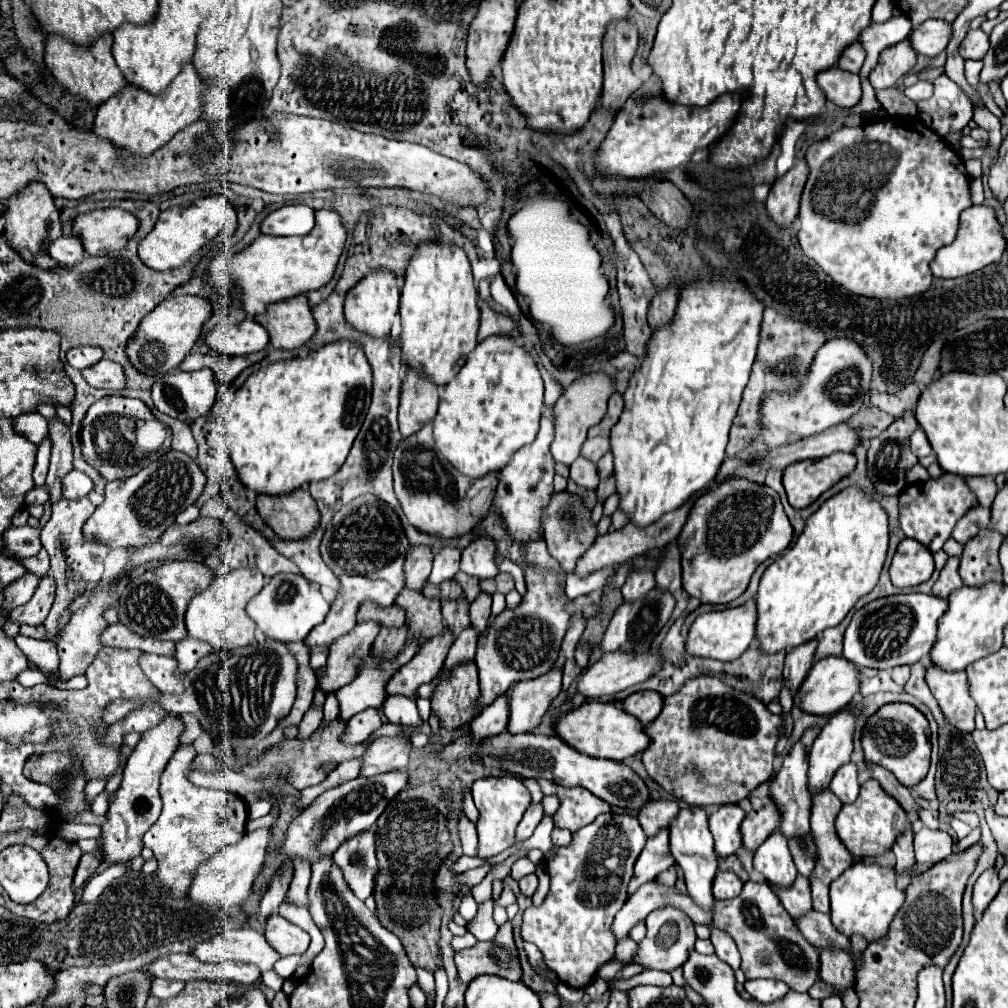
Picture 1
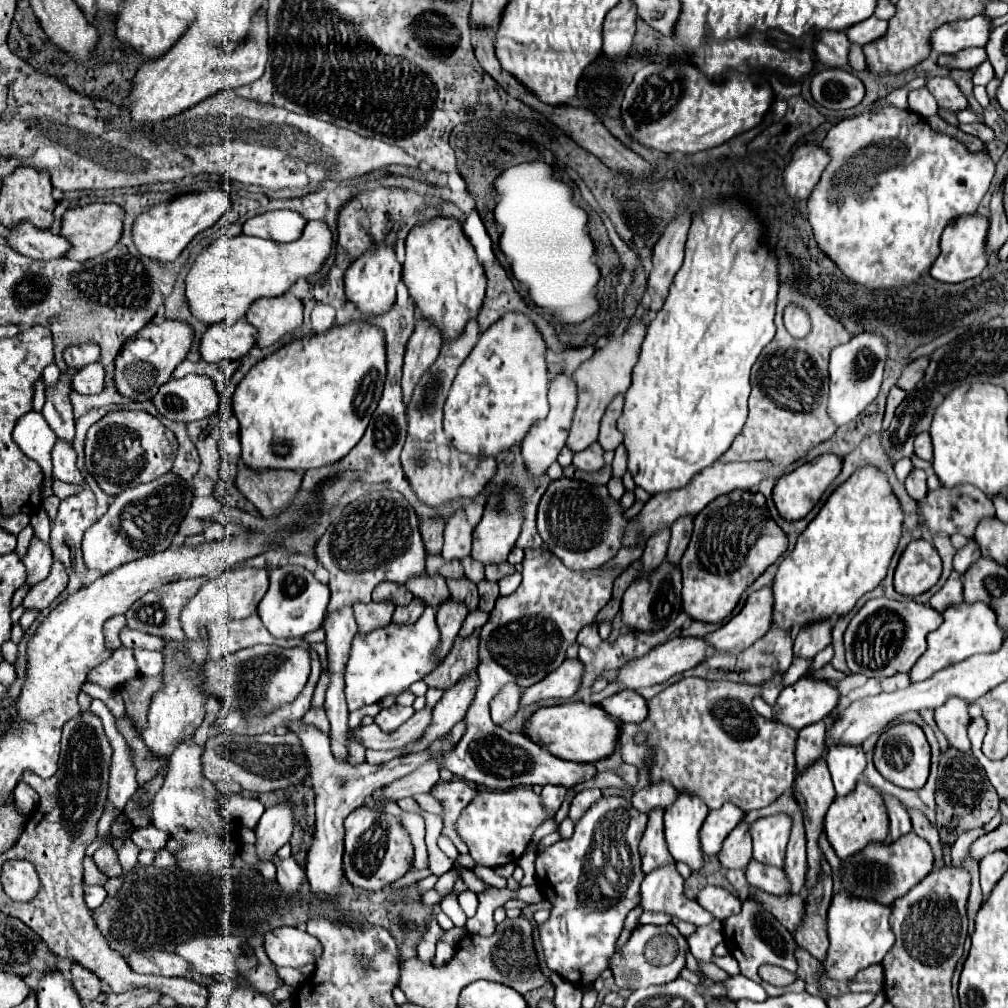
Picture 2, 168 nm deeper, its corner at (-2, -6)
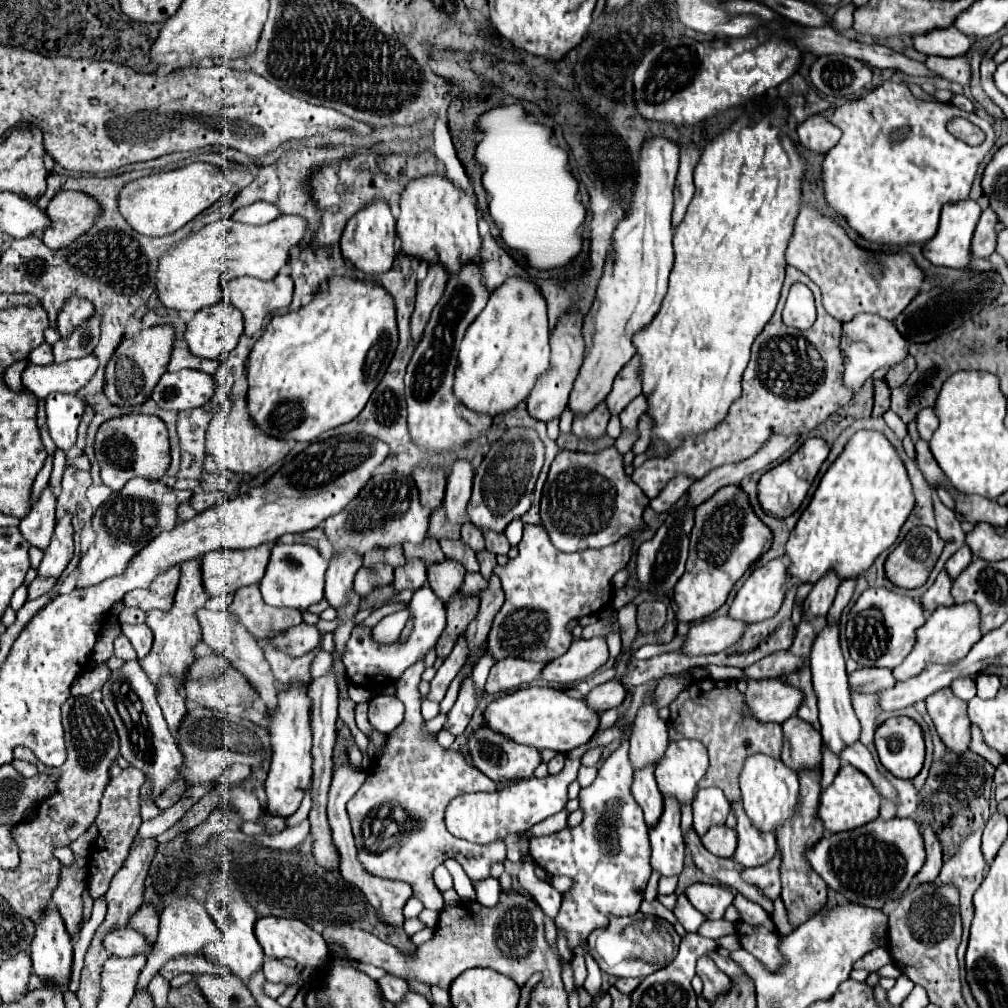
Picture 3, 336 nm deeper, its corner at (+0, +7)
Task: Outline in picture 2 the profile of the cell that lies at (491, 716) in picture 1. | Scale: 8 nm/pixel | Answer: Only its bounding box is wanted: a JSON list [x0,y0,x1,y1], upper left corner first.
[491,684,521,726]

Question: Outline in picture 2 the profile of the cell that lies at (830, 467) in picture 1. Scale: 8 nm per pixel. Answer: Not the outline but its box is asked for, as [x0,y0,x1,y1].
[773,454,843,522]

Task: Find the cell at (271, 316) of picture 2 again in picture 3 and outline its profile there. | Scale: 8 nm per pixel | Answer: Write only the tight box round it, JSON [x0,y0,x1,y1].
[225,273,293,335]

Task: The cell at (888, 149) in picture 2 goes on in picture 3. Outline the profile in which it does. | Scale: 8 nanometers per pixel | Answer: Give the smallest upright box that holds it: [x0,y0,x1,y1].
[823,81,995,245]

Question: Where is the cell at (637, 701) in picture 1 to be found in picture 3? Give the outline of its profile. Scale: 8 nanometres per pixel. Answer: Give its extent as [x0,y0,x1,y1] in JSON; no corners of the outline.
[585,681,625,713]

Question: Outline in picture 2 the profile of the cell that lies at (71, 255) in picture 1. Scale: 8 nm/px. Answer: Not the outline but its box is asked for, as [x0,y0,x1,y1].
[5,224,71,262]

